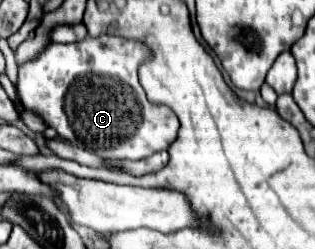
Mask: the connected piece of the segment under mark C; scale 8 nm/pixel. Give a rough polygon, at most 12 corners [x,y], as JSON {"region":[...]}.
{"region":[[51,43],[19,69],[23,107],[103,159],[169,149],[145,45]]}

